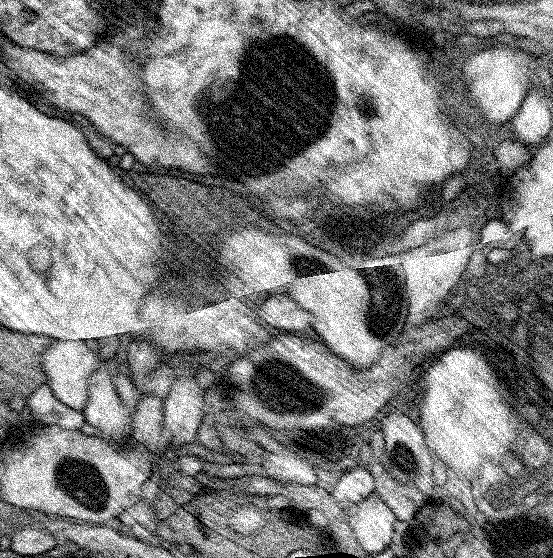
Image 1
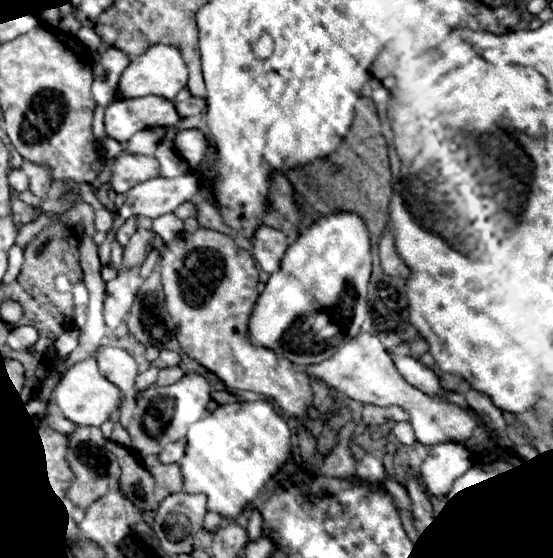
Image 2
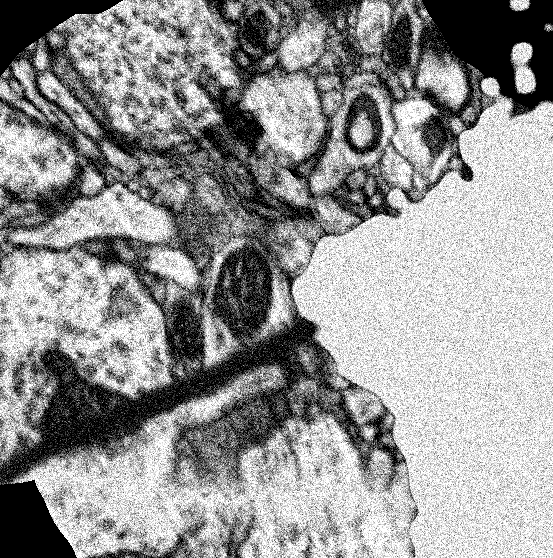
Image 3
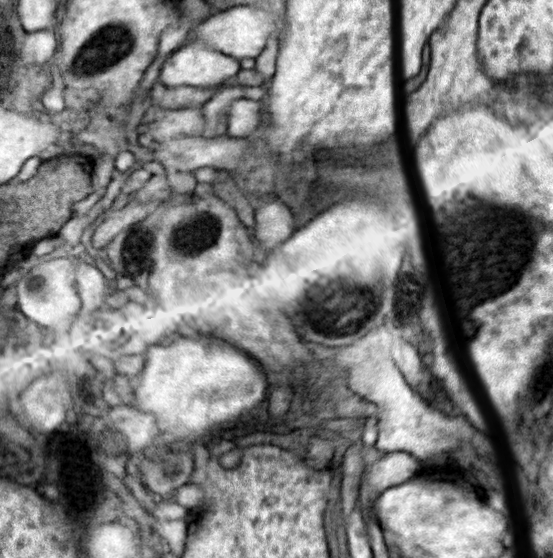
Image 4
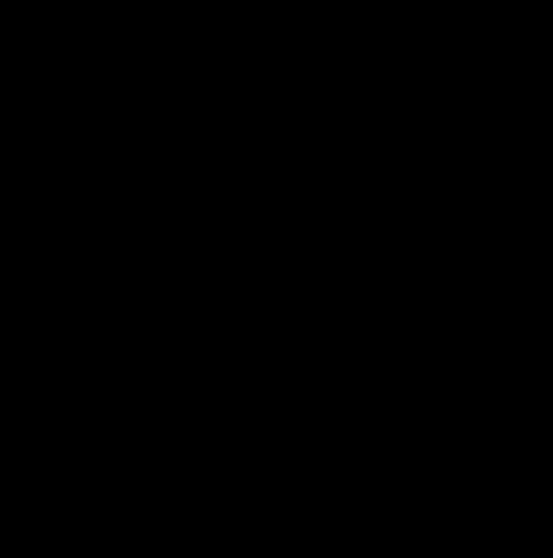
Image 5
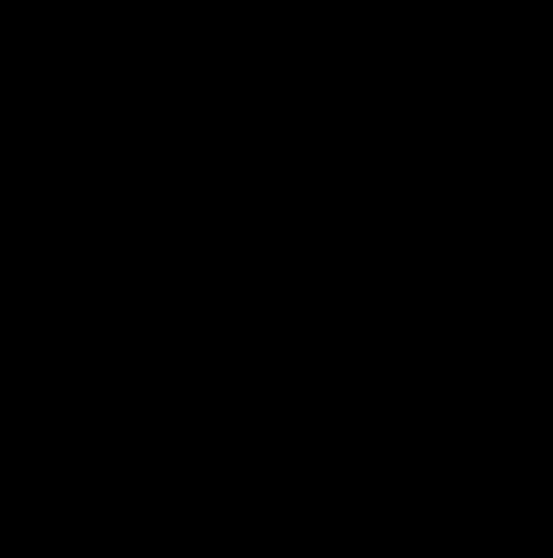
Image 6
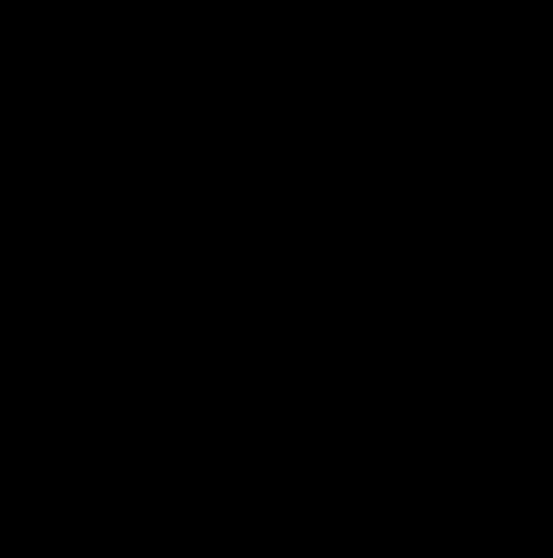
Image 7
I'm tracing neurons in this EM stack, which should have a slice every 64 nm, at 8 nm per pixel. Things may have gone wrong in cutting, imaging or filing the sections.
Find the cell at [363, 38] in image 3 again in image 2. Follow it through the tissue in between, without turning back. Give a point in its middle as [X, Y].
[106, 522]

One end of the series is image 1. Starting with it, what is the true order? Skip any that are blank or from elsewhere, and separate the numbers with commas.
1, 2, 4, 3

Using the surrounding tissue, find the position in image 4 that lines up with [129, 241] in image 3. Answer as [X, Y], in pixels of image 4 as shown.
[415, 388]

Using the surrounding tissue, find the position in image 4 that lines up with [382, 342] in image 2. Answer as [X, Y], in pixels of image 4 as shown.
[400, 337]

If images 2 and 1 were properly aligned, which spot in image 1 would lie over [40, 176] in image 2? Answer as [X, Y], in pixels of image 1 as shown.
[135, 508]

